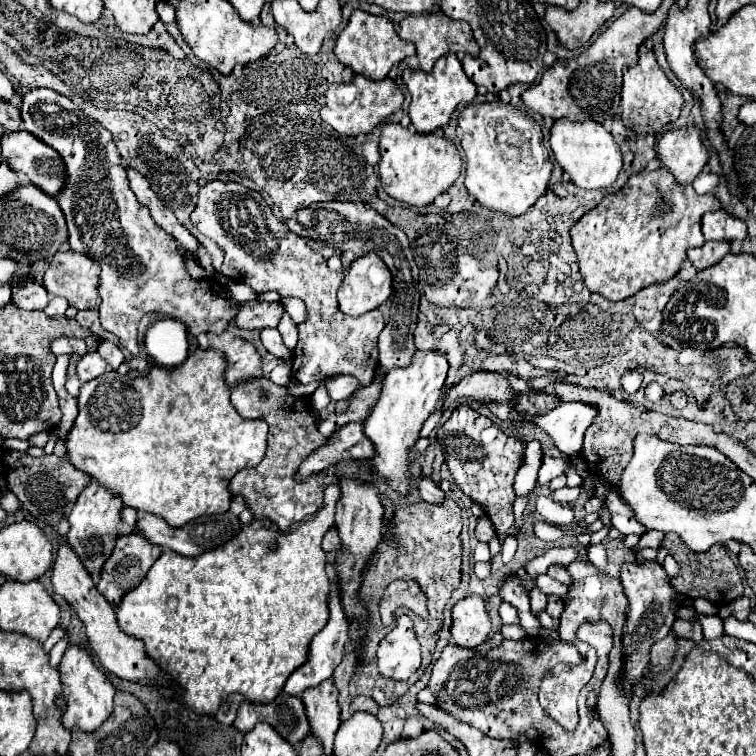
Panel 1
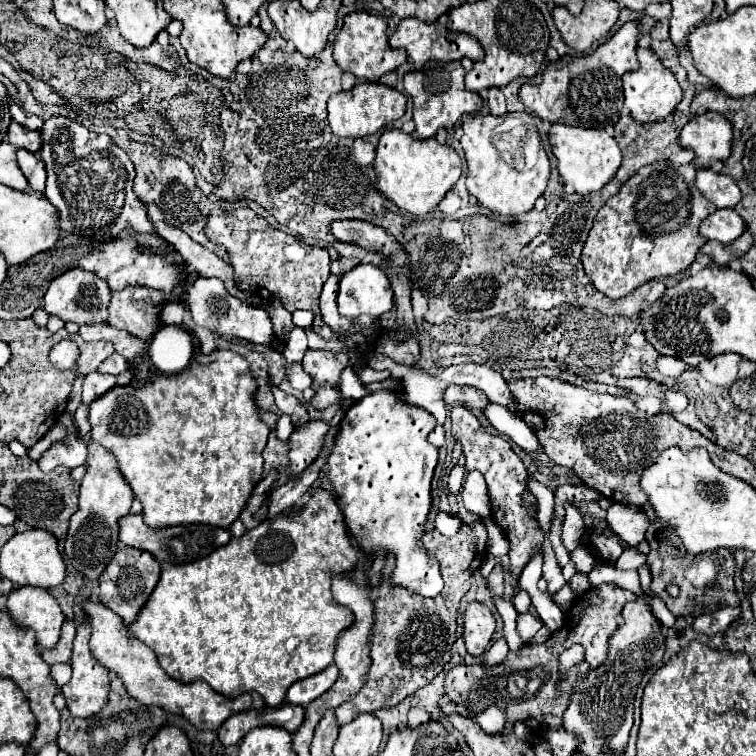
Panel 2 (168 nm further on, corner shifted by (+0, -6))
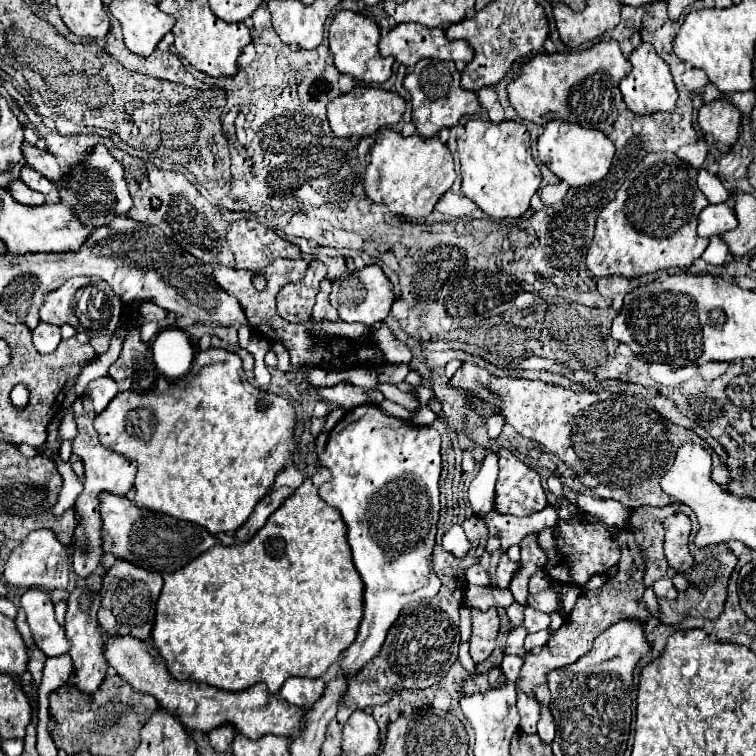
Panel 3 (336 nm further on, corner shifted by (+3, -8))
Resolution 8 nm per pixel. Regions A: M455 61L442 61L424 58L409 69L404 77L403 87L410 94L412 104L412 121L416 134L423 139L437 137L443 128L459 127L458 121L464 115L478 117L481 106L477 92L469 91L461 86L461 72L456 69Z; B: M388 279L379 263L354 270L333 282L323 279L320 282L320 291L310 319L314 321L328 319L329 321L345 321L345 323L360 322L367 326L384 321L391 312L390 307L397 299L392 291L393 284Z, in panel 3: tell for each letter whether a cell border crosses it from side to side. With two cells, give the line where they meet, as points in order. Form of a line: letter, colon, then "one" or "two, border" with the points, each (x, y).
A: one
B: two, border (333, 282), (328, 300), (342, 320)

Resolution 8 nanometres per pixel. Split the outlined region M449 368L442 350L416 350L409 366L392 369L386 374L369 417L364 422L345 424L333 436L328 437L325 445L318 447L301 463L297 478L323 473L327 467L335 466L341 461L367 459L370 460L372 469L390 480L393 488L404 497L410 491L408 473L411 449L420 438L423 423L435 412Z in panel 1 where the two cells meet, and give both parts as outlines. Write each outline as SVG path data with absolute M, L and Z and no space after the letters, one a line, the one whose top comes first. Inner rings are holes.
M416 350L409 366L392 369L386 374L378 400L369 417L362 422L363 432L375 446L376 455L370 460L372 469L390 480L402 497L410 491L408 473L411 449L420 438L423 423L435 412L449 368L442 350Z
M351 422L328 437L327 443L318 447L297 470L297 478L307 478L314 473L323 473L327 467L341 461L373 459L375 446L363 432L362 422Z

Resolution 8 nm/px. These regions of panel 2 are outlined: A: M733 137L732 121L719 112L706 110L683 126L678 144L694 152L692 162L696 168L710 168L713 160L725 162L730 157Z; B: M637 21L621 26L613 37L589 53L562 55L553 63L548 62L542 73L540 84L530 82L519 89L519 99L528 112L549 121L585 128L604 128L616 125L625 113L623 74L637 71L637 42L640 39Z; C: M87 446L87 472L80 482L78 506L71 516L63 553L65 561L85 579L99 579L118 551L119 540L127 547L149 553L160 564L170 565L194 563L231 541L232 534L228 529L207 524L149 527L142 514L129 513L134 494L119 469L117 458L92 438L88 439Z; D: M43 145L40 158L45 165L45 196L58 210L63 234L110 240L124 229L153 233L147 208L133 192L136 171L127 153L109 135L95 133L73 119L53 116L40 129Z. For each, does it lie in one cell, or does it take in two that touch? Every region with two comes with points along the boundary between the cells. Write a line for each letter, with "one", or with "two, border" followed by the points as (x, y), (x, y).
A: one
B: one
C: two, border (129, 514), (125, 514), (118, 522), (119, 539)
D: one

